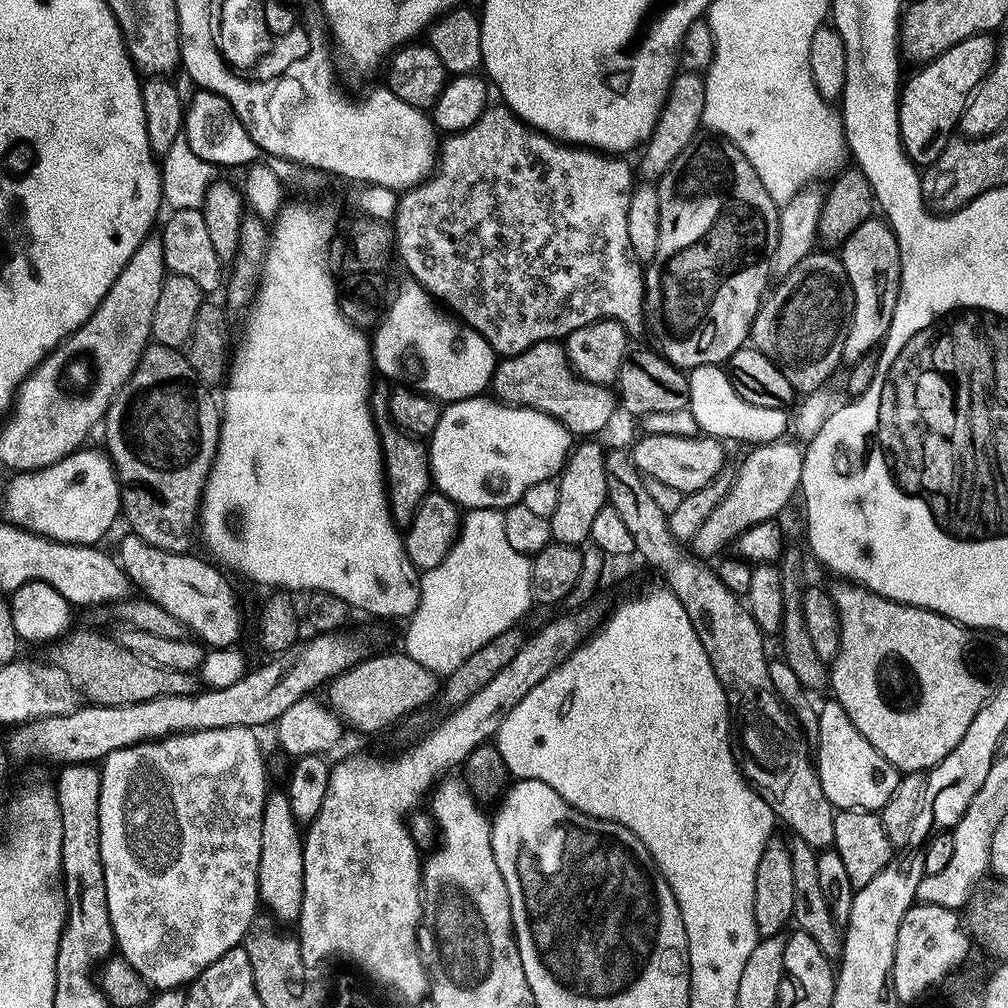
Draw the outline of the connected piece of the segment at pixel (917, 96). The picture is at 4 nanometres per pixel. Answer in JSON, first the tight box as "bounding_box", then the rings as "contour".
{"bounding_box":[898,34,997,166],"contour":[[[981,34],[971,36],[958,46],[950,46],[940,56],[927,61],[923,65],[921,72],[916,72],[912,77],[903,81],[900,90],[900,109],[898,110],[898,122],[900,123],[900,140],[904,143],[904,155],[916,166],[927,166],[932,164],[946,150],[948,141],[953,139],[964,111],[972,98],[972,93],[980,87],[980,83],[986,78],[986,74],[991,72],[992,63],[996,60],[997,41],[991,35]]]}

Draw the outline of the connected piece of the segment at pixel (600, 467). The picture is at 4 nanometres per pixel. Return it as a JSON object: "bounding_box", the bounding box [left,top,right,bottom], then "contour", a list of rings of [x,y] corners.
{"bounding_box":[548,438,608,546],"contour":[[[588,438],[573,447],[558,477],[558,506],[548,521],[551,539],[558,544],[580,546],[588,540],[590,526],[598,510],[608,503],[607,470],[604,465],[606,448]]]}

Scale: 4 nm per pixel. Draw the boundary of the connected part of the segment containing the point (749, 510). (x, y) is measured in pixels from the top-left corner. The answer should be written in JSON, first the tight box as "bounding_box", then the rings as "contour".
{"bounding_box":[688,438,804,559],"contour":[[[781,438],[774,443],[755,445],[741,464],[738,474],[729,485],[727,495],[695,536],[688,542],[691,551],[701,559],[720,551],[727,543],[733,543],[750,526],[775,519],[799,491],[804,453],[801,445]]]}

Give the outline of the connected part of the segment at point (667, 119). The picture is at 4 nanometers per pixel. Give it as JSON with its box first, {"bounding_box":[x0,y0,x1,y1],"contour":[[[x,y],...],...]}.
{"bounding_box":[638,71,705,181],"contour":[[[677,71],[675,78],[672,79],[670,90],[666,94],[666,102],[658,114],[658,122],[654,126],[652,136],[639,153],[639,155],[641,154],[640,168],[638,164],[639,175],[641,172],[642,175],[649,176],[647,178],[649,181],[659,181],[664,172],[670,170],[674,158],[678,158],[678,154],[682,154],[682,150],[686,150],[686,146],[690,146],[697,139],[696,131],[701,131],[705,110],[704,76],[698,72]]]}

